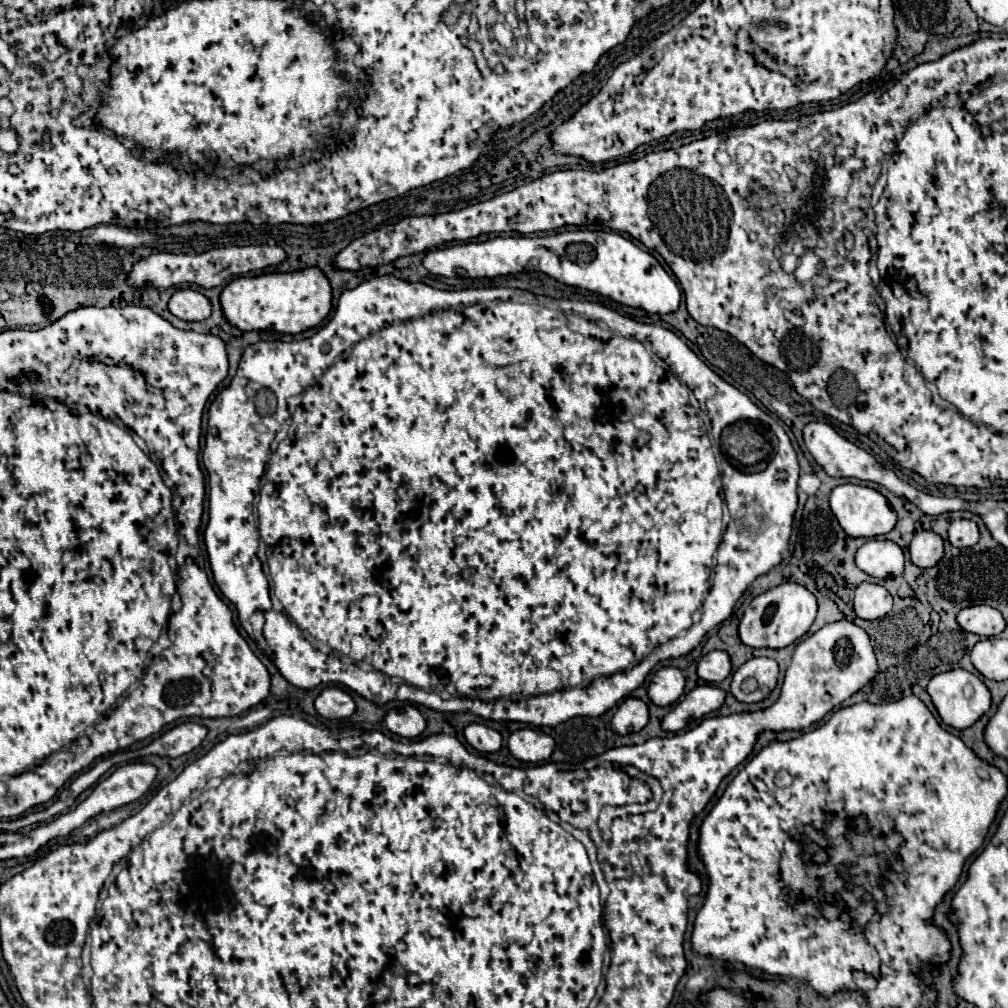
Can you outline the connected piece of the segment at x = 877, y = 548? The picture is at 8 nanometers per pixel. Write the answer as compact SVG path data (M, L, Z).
M869 540L865 542L855 556L859 570L867 572L873 578L895 578L903 574L903 552L891 540Z

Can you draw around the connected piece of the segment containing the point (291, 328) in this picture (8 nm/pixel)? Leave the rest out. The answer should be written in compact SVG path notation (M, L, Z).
M307 268L291 274L267 272L251 278L235 278L223 288L219 302L225 320L243 332L275 330L281 334L299 334L319 326L329 314L331 286L317 268Z

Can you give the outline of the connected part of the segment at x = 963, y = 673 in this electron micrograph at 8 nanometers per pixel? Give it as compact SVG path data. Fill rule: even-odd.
M949 670L949 672L933 676L927 684L927 692L929 692L941 720L947 726L953 726L957 730L973 726L981 718L981 714L985 714L991 706L991 694L989 694L987 686L967 670Z

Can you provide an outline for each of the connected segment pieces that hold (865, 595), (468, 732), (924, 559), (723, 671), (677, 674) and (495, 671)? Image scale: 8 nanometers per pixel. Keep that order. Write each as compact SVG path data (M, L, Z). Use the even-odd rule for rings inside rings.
M863 582L855 588L853 604L855 604L855 614L863 620L883 618L893 608L891 594L883 586L869 582Z
M479 722L465 728L465 740L479 752L497 752L501 748L501 734Z
M919 532L909 544L909 554L915 566L931 568L943 556L943 540L935 532Z
M713 650L701 658L697 666L697 676L705 682L721 682L731 674L729 654L723 650Z
M663 666L651 676L647 696L655 706L669 706L683 694L683 688L685 688L685 678L681 670Z
M395 276L373 278L353 290L345 290L333 318L311 338L295 342L259 340L247 346L233 382L227 390L217 394L215 402L211 402L203 464L209 472L211 498L211 514L203 540L215 584L221 594L235 604L241 626L251 638L255 636L251 616L255 612L265 616L263 636L275 652L275 666L289 684L301 690L313 690L315 686L329 682L343 684L375 704L411 700L439 712L473 712L485 720L511 720L535 726L557 726L575 716L601 716L623 696L639 688L657 662L687 654L711 628L727 620L749 584L783 560L798 507L800 472L787 432L743 392L719 378L667 328L637 322L607 306L586 300L553 299L509 287L447 292L425 284L403 282ZM687 388L693 390L697 400L689 400ZM299 394L303 394L303 402L295 410L295 416L291 416L287 398ZM287 420L291 420L289 436L277 446L271 458L271 442ZM263 472L265 486L259 496L257 530L251 504L259 492ZM259 533L260 539L267 544L267 566L275 584L275 594L285 610L283 616L271 610L269 582L261 560L257 558ZM705 584L710 584L711 590L702 604L701 614L699 598L705 592ZM309 636L327 644L331 650L321 652L309 642ZM403 682L423 690L403 690Z

